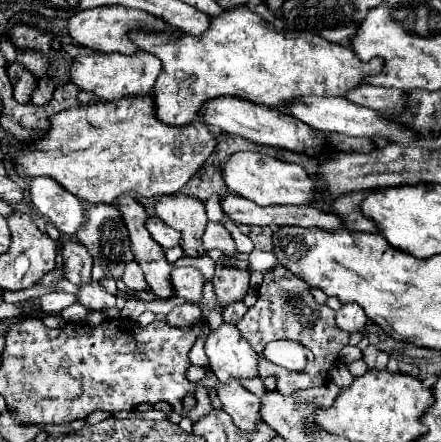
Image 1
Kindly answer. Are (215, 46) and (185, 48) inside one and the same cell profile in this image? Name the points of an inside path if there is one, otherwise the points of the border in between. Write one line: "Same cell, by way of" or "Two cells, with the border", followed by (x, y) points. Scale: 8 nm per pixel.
Same cell, by way of (202, 53)

